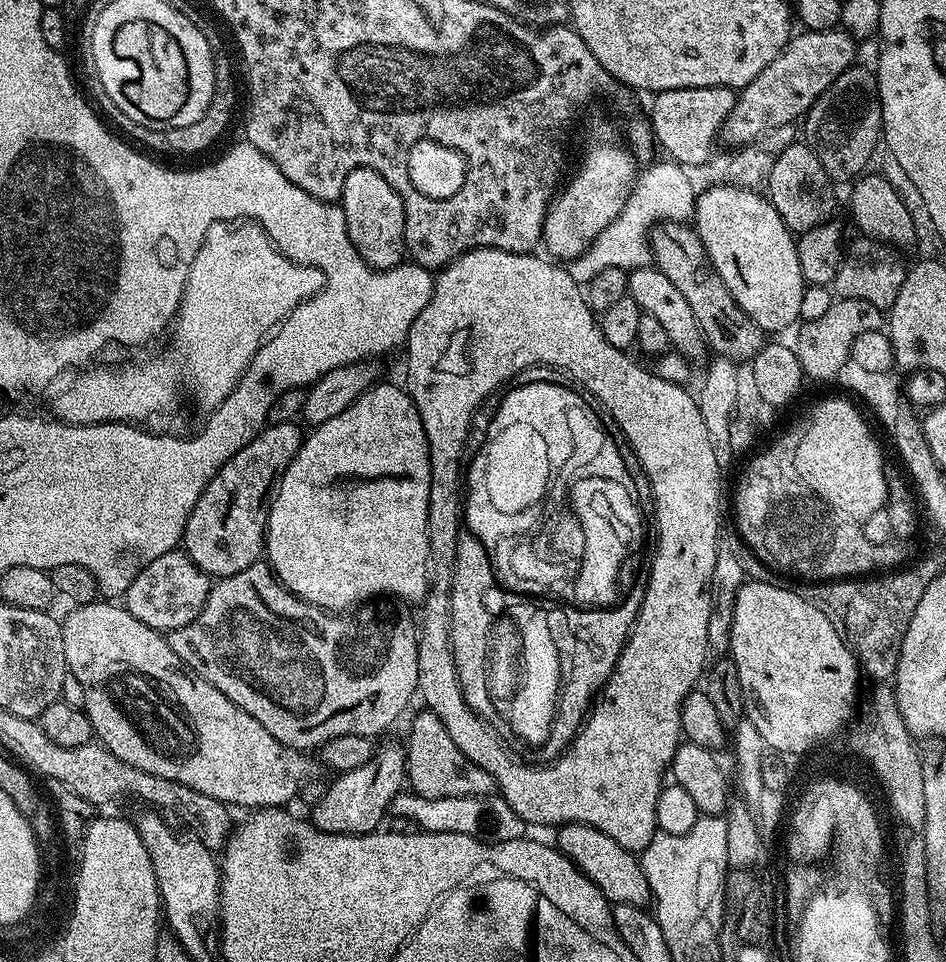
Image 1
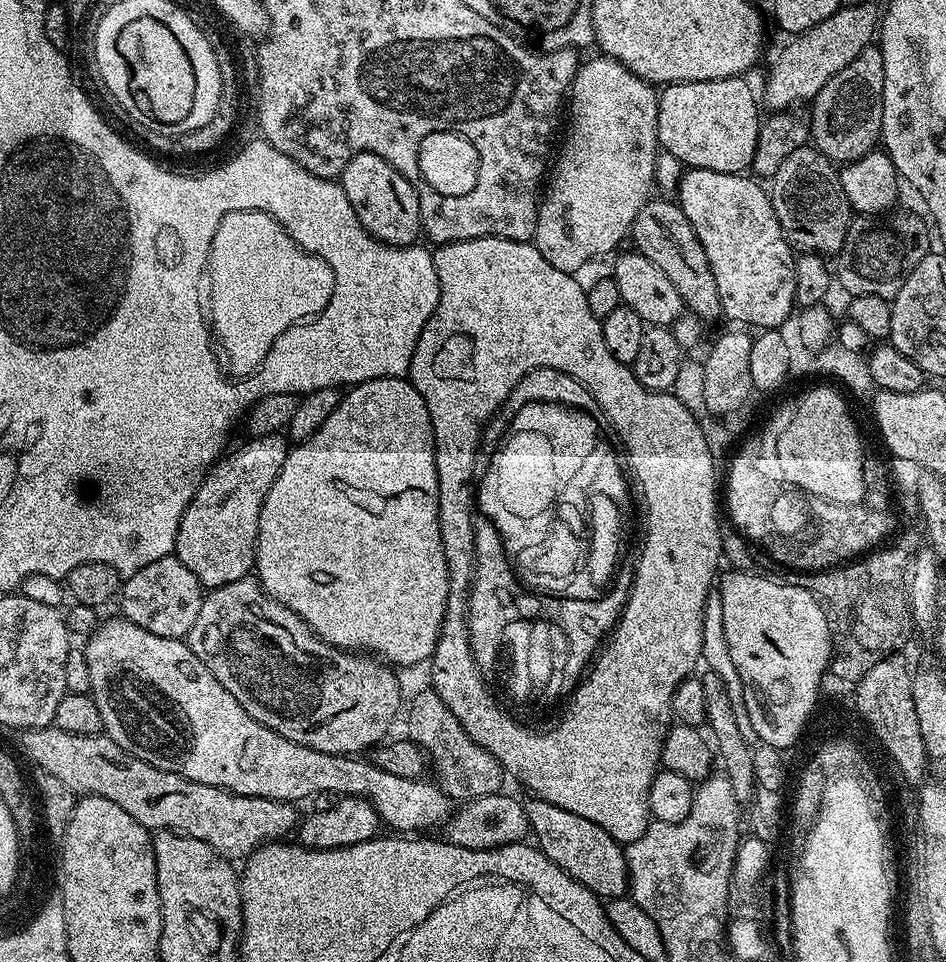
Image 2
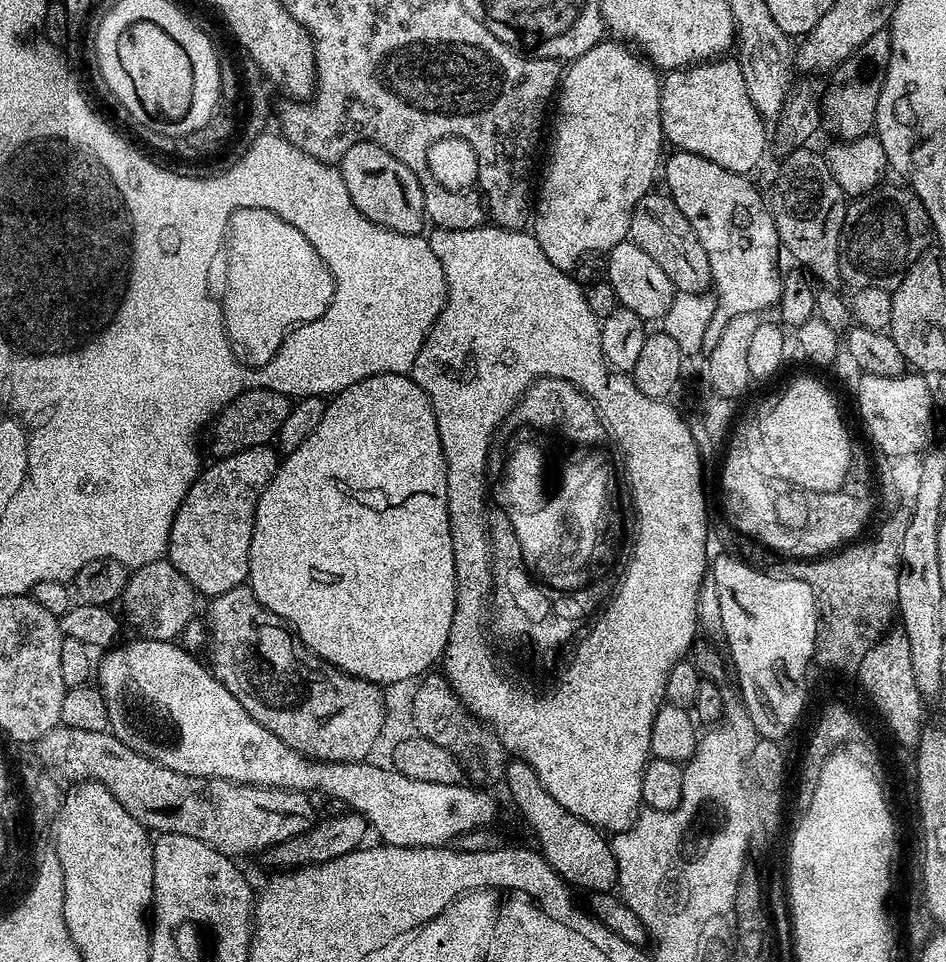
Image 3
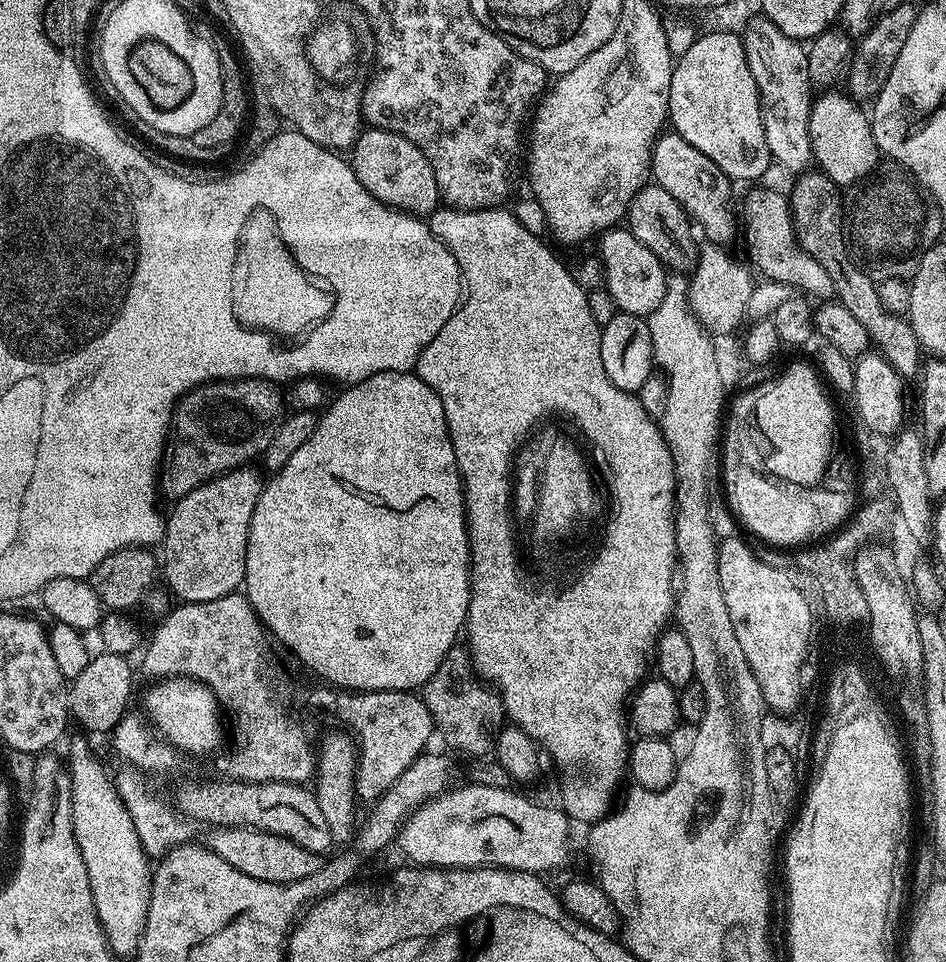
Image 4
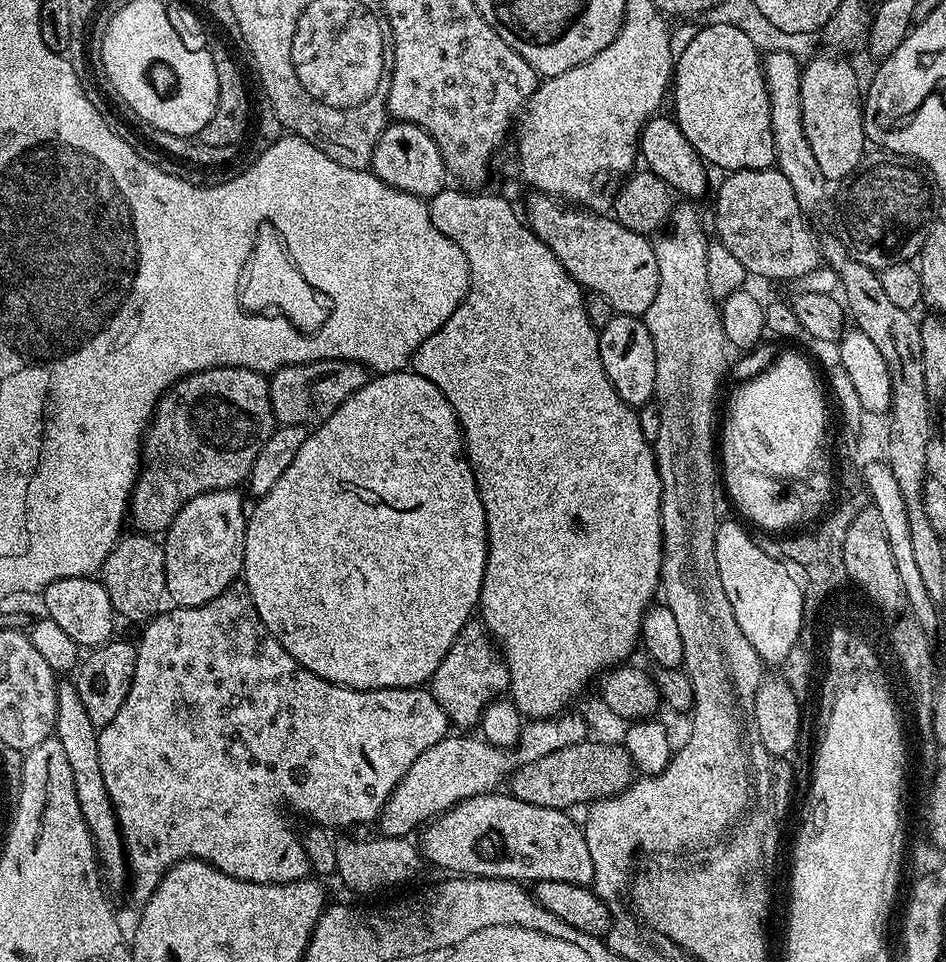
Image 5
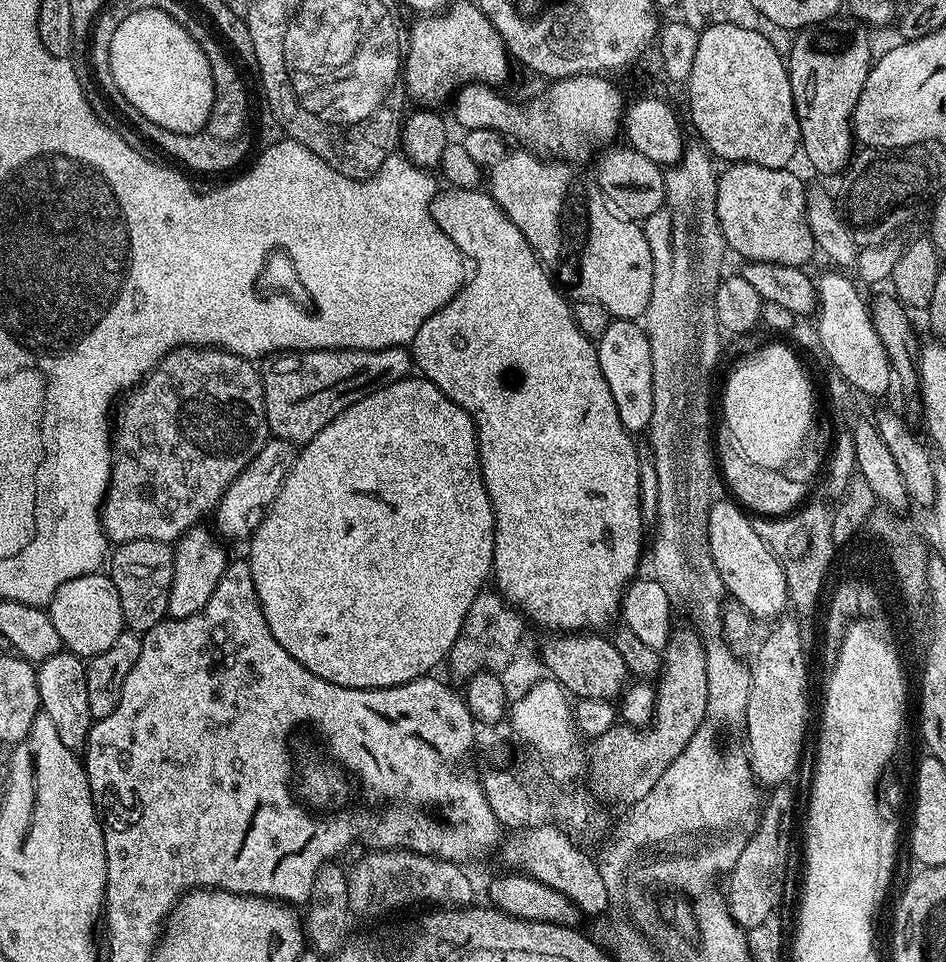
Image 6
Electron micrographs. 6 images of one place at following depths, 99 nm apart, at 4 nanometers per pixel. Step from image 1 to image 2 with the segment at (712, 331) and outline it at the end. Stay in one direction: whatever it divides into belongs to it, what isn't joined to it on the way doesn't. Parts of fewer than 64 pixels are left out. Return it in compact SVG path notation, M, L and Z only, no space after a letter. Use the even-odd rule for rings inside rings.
M649 198L638 210L638 218L634 218L630 240L635 251L640 252L674 285L674 290L682 298L685 309L701 322L721 319L720 299L716 293L714 274L710 270L710 262L706 258L706 250L702 250L702 242L698 242L698 234L694 234L694 226L690 226L690 218L681 210L679 203L672 200L656 200Z

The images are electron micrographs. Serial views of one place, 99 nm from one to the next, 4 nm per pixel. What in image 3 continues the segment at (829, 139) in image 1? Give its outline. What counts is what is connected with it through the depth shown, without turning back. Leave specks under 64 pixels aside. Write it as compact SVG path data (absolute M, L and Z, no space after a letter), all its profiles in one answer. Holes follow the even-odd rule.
M879 31L868 38L837 67L829 77L830 84L825 87L821 99L821 125L835 139L856 140L869 135L875 127L878 98L881 97L882 86L885 85L886 70L889 69L892 53L891 33Z

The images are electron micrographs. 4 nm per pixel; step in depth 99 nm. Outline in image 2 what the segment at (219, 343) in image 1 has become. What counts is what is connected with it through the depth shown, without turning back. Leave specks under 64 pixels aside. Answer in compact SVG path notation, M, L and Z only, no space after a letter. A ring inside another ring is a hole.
M227 212L216 228L206 268L212 271L211 331L228 348L233 368L243 378L267 361L279 336L292 325L319 316L334 294L334 274L328 263L298 247L269 212Z

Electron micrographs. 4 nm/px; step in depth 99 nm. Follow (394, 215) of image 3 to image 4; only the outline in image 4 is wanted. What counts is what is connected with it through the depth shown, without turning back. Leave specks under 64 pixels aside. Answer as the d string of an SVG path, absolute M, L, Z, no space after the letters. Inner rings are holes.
M374 127L361 131L350 149L350 163L365 190L378 202L387 204L397 212L427 218L441 203L434 170L428 165L426 154L398 134Z

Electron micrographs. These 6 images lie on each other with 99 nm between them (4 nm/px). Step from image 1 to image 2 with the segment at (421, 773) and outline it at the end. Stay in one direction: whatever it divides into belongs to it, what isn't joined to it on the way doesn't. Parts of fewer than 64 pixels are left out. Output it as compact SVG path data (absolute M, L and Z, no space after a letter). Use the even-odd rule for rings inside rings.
M431 690L420 692L412 700L408 708L407 739L419 744L427 753L431 767L436 767L435 783L447 794L449 801L467 802L482 799L486 795L499 793L505 786L506 773L504 767L497 762L494 754L490 754L466 730L462 730L462 722L450 714L450 706L442 702L439 694Z

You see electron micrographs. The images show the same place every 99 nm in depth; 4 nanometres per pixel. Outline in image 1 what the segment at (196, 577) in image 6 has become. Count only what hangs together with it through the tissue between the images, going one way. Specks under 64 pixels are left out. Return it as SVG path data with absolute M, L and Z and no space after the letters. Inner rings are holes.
M296 422L269 423L252 441L242 446L242 450L238 450L238 454L234 454L234 458L230 458L230 462L226 462L222 470L218 470L218 474L214 474L206 490L202 490L202 498L194 502L190 518L184 527L182 548L209 578L233 576L238 574L238 570L246 570L246 566L255 564L261 559L264 552L264 534L268 530L268 508L272 504L277 484L284 477L284 471L300 449L302 431L300 432L299 427L301 428L301 425Z

